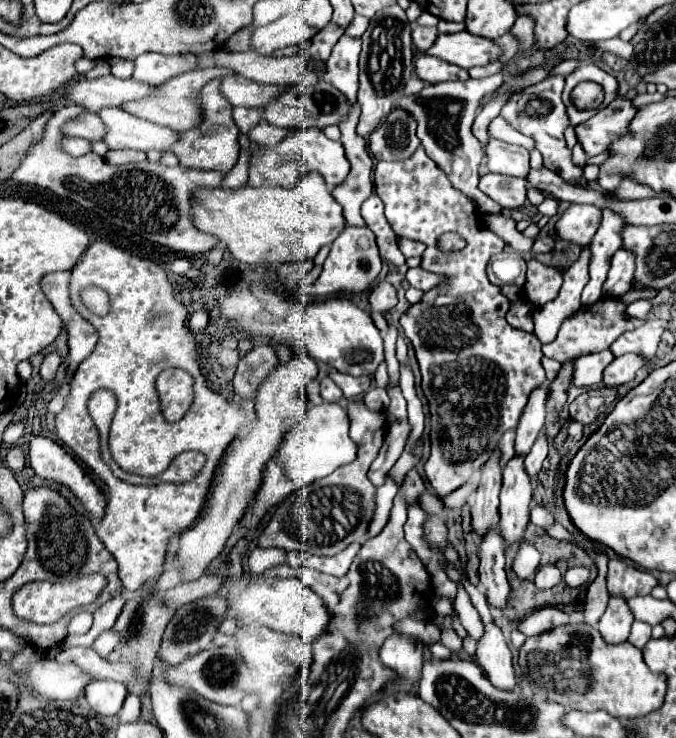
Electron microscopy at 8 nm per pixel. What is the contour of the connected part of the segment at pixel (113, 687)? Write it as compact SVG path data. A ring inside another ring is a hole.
M93 680L85 686L85 698L97 714L115 716L127 696L127 688L113 680Z

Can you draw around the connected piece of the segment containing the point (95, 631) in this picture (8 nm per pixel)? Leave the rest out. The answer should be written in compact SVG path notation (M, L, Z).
M121 588L109 602L105 602L101 608L97 608L97 610L93 612L93 616L95 616L93 628L91 628L85 636L79 636L79 638L67 638L67 640L63 642L63 646L69 646L69 644L89 646L89 644L93 642L93 638L97 638L101 632L109 630L109 628L115 624L115 620L117 620L117 616L121 614L123 606L125 606L125 590Z

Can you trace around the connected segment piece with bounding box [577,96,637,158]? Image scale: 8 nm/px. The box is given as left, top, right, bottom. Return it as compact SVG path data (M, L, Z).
M617 96L609 106L601 108L593 118L577 126L577 138L585 150L585 154L597 156L609 150L609 146L629 132L629 124L637 108L631 98Z

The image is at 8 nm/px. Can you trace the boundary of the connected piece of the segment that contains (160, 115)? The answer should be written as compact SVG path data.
M205 68L205 70L193 70L193 72L185 72L185 74L179 74L179 76L173 76L169 78L167 82L159 84L149 96L141 98L141 100L131 100L131 102L125 102L121 108L133 116L139 116L139 118L149 118L149 122L155 122L155 124L161 124L161 126L167 126L175 132L179 130L187 130L195 124L199 124L199 106L197 106L197 92L201 90L201 86L205 86L205 82L209 82L211 78L223 78L223 76L229 76L229 74L237 74L229 68Z

